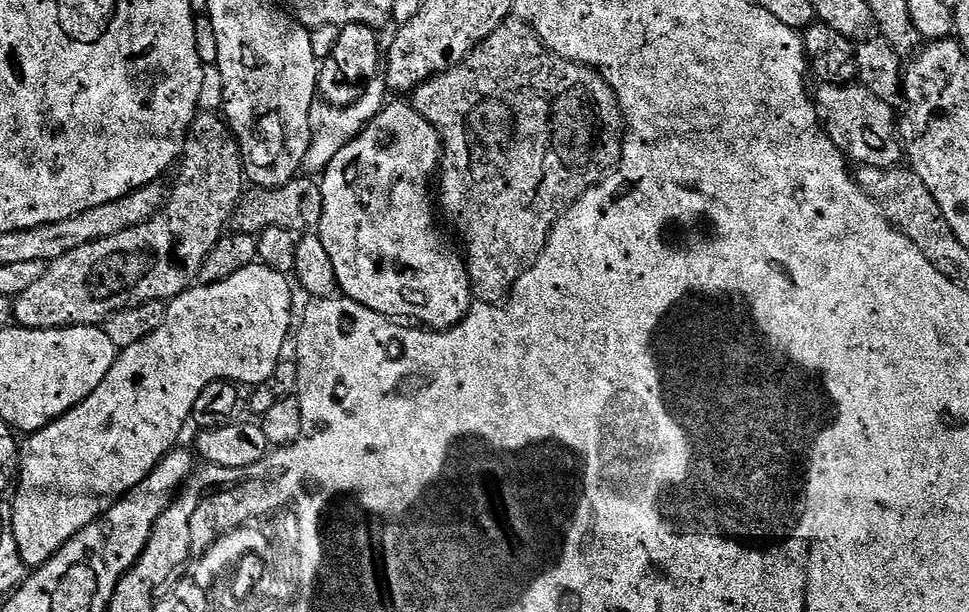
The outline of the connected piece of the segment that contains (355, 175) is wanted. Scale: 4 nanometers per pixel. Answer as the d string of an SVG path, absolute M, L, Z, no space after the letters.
M388 102L374 119L364 125L363 131L357 133L348 144L342 146L338 150L338 154L334 154L334 158L328 168L324 169L322 179L319 181L324 205L322 206L318 234L322 238L322 246L326 246L326 254L330 254L330 266L334 266L334 278L339 291L347 299L358 302L375 312L381 312L384 316L407 318L409 321L419 322L433 330L443 330L452 327L453 324L460 323L474 300L472 282L468 278L467 263L461 257L459 260L458 257L452 256L451 250L444 245L444 240L440 237L439 230L436 229L437 213L434 211L433 180L440 167L441 155L440 135L434 130L434 126L430 122L426 122L426 118L422 118L422 114L418 114L418 110L412 107L411 103L392 104L392 102Z

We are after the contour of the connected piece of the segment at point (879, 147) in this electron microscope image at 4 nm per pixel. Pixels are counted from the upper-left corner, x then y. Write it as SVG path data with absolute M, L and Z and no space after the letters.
M856 82L846 84L825 84L819 85L820 89L815 89L814 103L816 113L820 115L820 123L824 125L825 132L838 146L841 152L849 161L860 166L870 168L895 168L902 160L902 137L898 131L897 113L892 113L893 105L887 100L878 98L871 90L861 86Z

